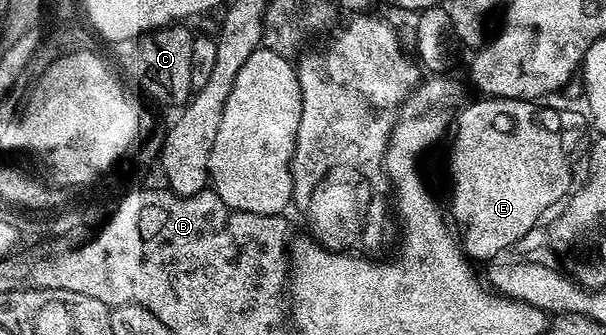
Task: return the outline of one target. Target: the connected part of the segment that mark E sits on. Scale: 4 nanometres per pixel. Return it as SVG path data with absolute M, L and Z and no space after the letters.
M483 97L478 101L480 103L471 103L468 107L466 105L460 106L453 120L453 134L450 136L450 139L452 138L451 152L447 155L447 203L445 199L445 207L449 212L450 218L452 220L455 218L460 223L459 231L457 227L457 235L461 240L463 254L472 261L491 259L494 255L499 255L502 251L509 250L518 239L525 238L538 225L539 218L554 203L556 205L562 204L568 198L569 192L573 187L571 178L575 175L575 162L579 159L579 150L582 147L584 150L585 147L585 139L583 143L583 123L585 127L585 119L582 114L579 116L575 111L558 111L555 107L539 107L543 105L525 99L492 99Z

